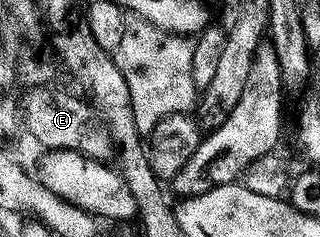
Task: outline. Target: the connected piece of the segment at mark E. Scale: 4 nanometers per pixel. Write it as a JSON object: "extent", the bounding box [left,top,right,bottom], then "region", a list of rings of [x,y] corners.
{"extent":[24,87,116,162],"region":[[[52,87],[35,88],[28,93],[26,111],[24,110],[26,129],[29,129],[31,135],[48,151],[76,150],[77,153],[82,153],[95,161],[113,162],[114,153],[116,157],[116,142],[111,126],[105,118],[101,117],[97,108],[88,101],[86,103],[70,93],[53,89]]]}

